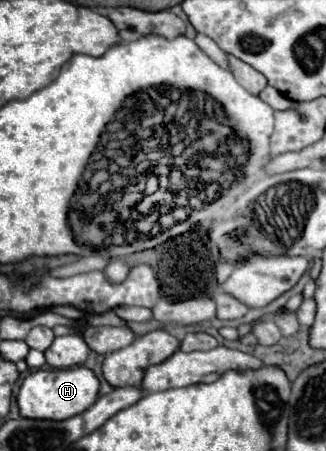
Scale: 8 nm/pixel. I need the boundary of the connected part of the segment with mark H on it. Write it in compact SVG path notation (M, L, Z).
M78 365L70 369L40 369L30 373L18 393L18 407L20 415L28 419L52 419L52 421L62 421L68 417L74 417L82 411L86 411L96 399L100 391L100 381L94 375L92 369Z

